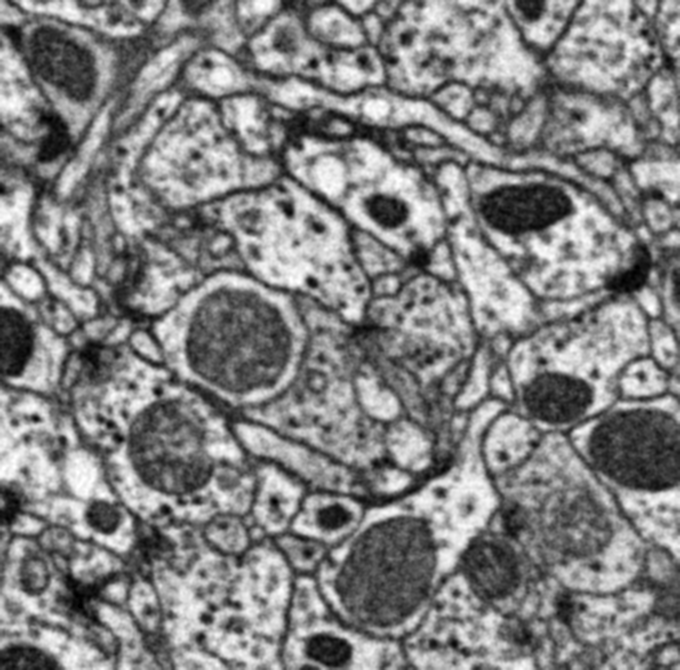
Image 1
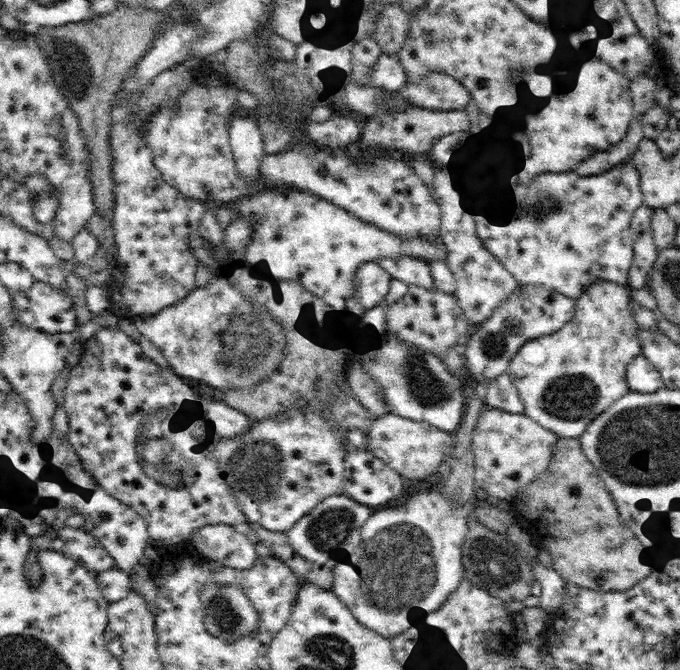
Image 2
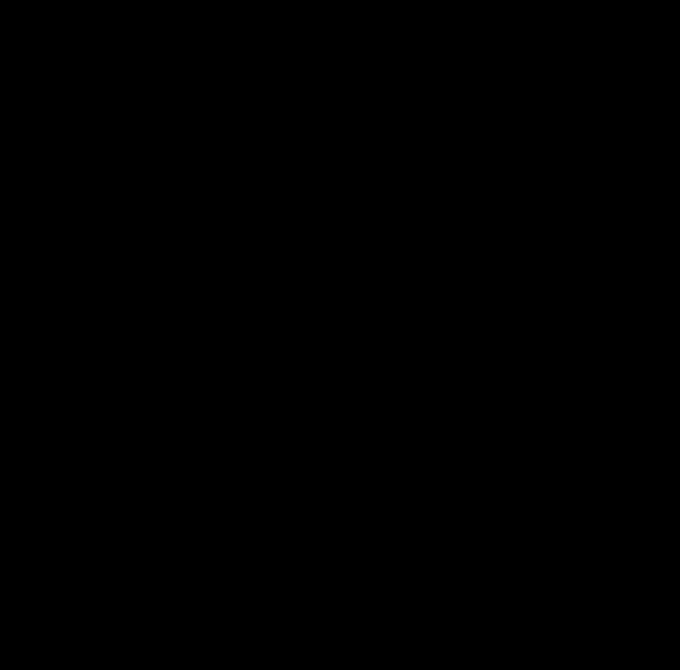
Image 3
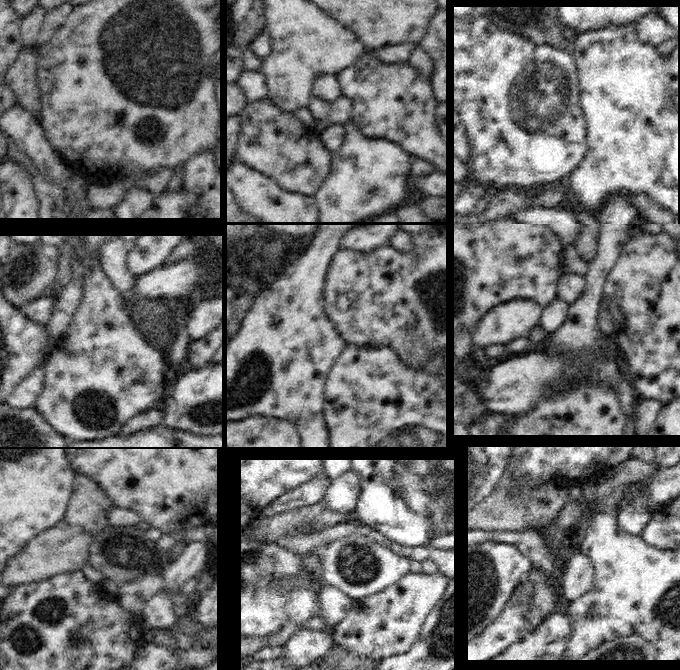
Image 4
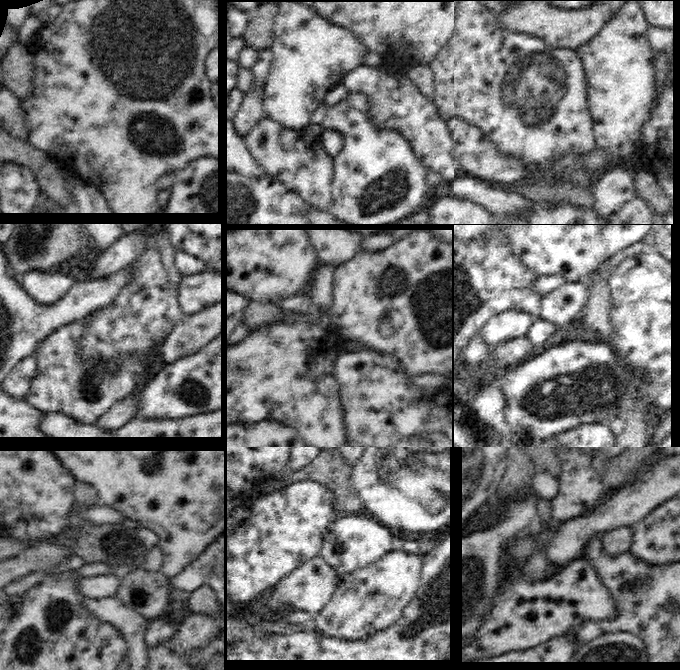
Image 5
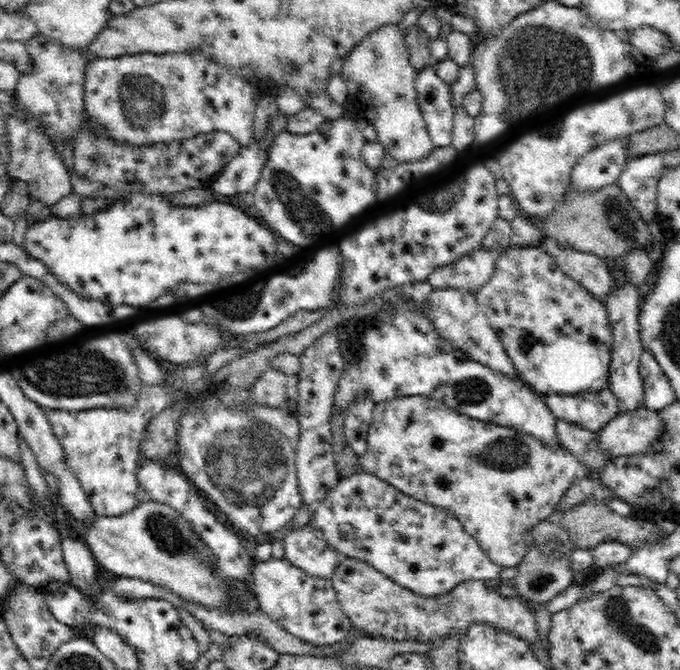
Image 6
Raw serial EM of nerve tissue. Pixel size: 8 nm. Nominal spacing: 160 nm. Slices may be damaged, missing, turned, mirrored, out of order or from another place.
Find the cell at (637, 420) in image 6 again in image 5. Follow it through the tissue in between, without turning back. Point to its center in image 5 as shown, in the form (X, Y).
(187, 486)

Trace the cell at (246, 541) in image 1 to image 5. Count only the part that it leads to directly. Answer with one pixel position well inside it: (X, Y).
(364, 601)

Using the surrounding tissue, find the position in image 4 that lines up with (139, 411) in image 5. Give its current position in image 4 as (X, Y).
(140, 433)

